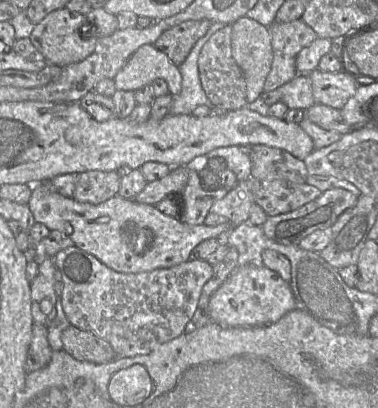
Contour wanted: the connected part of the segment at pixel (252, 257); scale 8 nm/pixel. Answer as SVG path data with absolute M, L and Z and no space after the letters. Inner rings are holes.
M247 222L232 226L229 230L228 246L236 247L238 251L237 266L264 266L262 252L265 249L277 249L275 241L269 239L262 226L254 226Z

